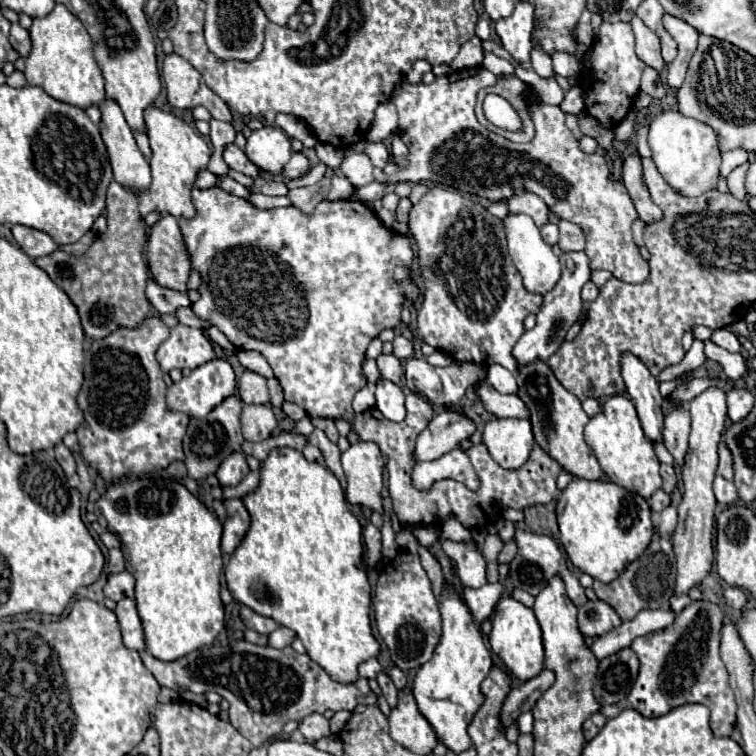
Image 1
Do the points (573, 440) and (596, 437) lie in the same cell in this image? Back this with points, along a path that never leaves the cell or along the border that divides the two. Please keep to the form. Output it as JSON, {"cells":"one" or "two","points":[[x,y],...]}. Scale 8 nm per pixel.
{"cells":"two","points":[[590,418],[584,430],[585,441],[591,446],[601,469],[609,476],[610,482]]}

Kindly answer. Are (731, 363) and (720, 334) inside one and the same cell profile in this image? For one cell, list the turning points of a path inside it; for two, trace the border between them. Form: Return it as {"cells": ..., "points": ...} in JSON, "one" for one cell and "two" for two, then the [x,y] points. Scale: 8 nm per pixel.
{"cells":"two","points":[[710,339],[713,343],[715,343],[715,345],[719,345],[719,347],[726,349],[727,351],[729,351],[729,353],[740,353]]}

